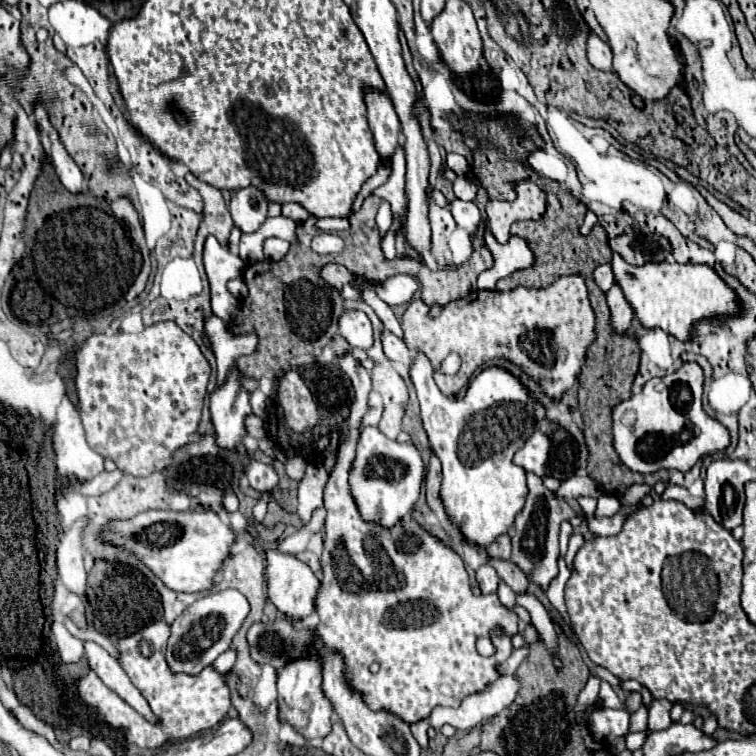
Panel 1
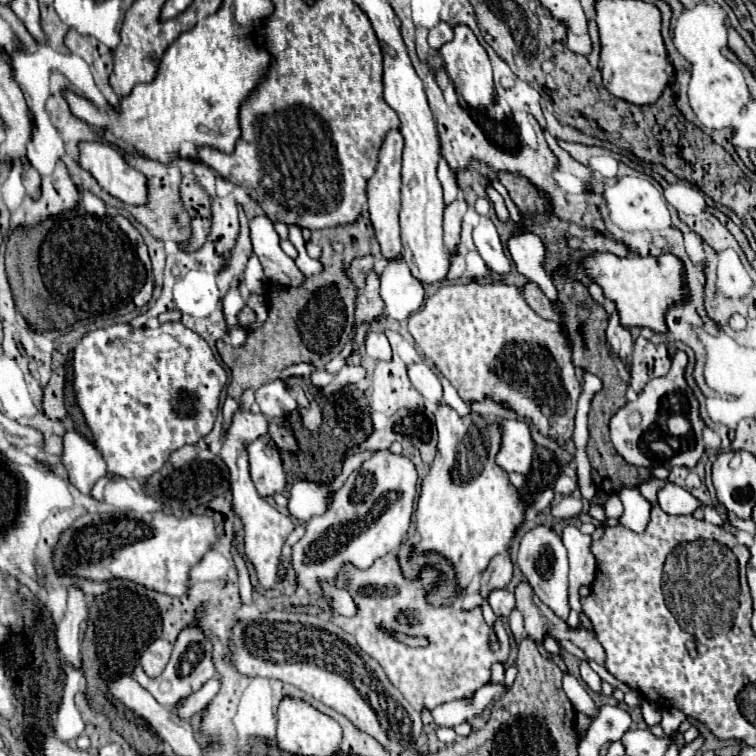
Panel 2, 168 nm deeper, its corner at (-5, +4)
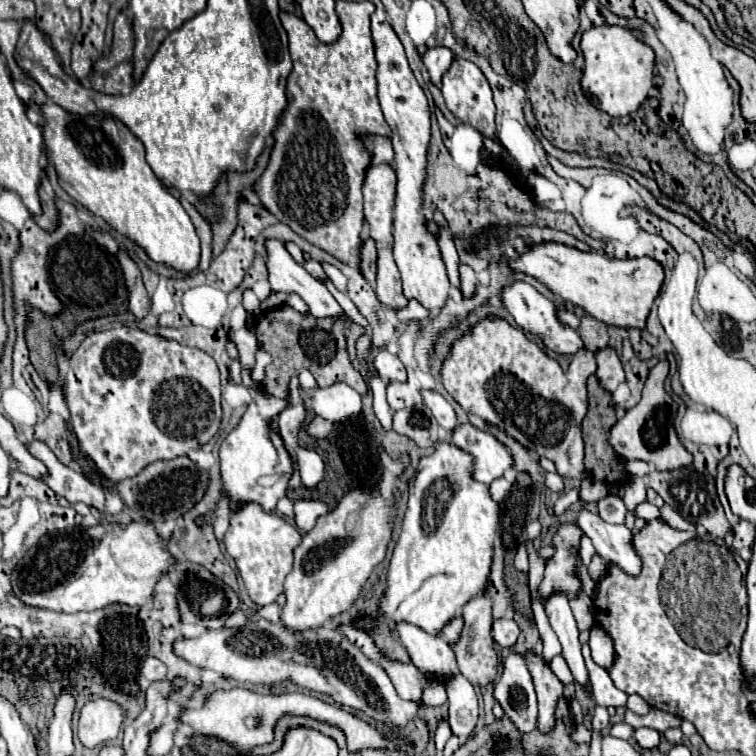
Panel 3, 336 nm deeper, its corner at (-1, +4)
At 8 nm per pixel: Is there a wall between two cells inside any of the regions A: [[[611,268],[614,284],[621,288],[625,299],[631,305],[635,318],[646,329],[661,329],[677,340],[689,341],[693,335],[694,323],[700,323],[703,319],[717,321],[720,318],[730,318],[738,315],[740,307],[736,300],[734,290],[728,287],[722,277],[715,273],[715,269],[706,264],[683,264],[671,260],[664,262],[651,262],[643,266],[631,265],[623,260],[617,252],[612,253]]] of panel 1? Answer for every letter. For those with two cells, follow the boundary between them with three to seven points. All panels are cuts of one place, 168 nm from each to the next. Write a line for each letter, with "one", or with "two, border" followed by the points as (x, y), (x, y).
A: one

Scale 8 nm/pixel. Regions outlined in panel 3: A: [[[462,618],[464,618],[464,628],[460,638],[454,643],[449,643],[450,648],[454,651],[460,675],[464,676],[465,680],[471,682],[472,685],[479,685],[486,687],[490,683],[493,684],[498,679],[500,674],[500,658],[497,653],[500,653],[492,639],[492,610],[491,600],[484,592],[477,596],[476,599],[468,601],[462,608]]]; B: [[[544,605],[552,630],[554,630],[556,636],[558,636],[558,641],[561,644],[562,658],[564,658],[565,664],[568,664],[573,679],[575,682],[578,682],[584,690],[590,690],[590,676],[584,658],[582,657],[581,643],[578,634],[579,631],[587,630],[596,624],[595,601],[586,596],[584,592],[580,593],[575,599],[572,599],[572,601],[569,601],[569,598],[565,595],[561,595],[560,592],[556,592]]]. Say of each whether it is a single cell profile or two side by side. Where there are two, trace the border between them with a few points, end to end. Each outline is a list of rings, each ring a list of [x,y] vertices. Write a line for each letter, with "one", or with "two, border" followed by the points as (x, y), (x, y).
A: one
B: two, border (569, 601), (568, 603), (579, 630)

